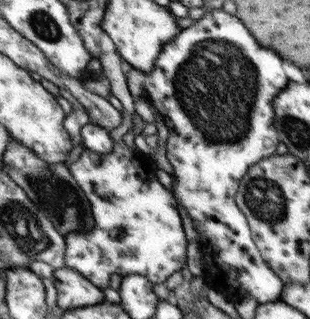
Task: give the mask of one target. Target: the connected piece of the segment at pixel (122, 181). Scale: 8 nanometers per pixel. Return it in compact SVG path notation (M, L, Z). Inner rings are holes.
M113 143L110 153L100 154L84 149L68 168L89 201L95 226L86 233L69 233L64 237L65 267L73 268L102 290L108 287L108 277L112 273L121 277L128 274L143 275L152 283L164 283L174 271L184 267L186 239L182 233L182 219L176 211L176 199L172 199L172 193L162 189L162 185L152 179L155 166L148 156L130 149L124 143Z

